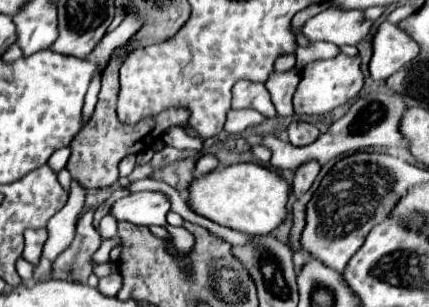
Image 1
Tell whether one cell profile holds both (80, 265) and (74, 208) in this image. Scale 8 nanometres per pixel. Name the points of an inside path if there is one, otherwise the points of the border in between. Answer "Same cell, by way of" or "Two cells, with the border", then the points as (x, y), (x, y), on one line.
Two cells, with the border (51, 263), (70, 246), (76, 233), (78, 220), (85, 212)

